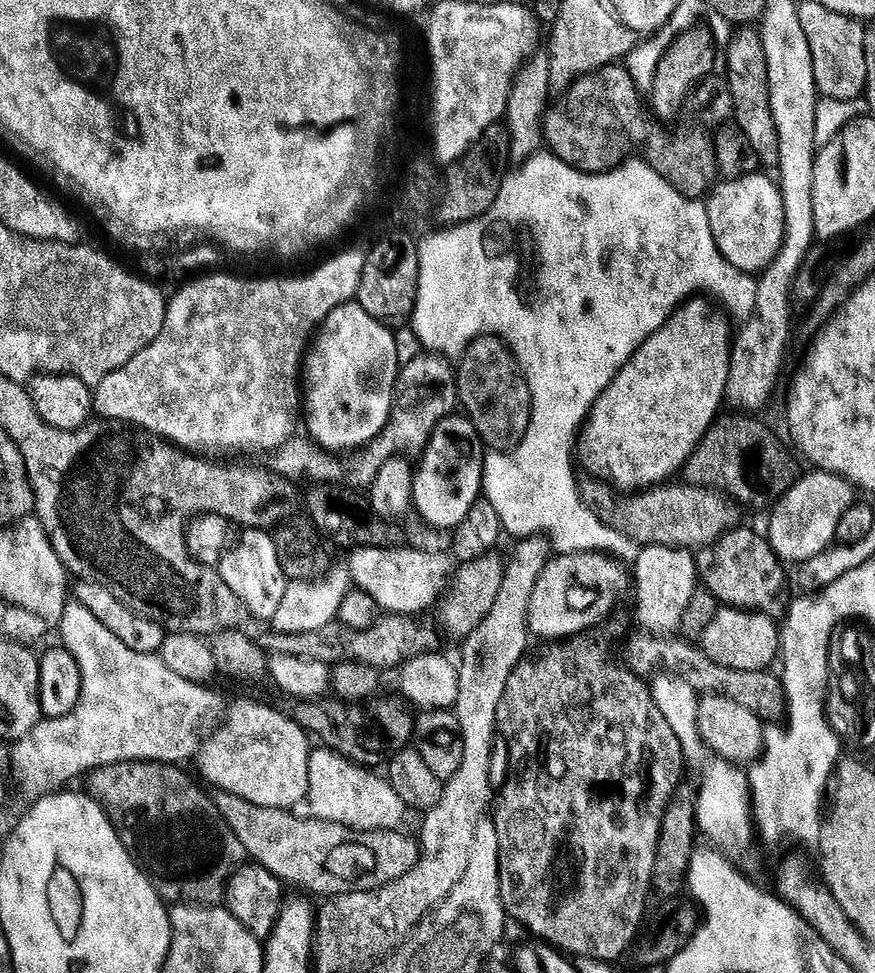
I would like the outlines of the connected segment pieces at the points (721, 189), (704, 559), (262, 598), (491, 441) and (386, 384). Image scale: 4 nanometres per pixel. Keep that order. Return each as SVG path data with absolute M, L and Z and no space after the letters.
M758 171L737 180L724 180L706 196L710 234L714 234L722 258L745 274L767 271L784 248L786 214L780 185L773 177L771 180L764 175L768 174Z
M747 526L732 529L715 544L695 553L698 580L721 605L743 608L757 614L780 618L790 607L790 576L767 539Z
M248 528L237 548L229 547L220 559L218 571L221 578L242 598L253 617L261 616L264 622L269 621L276 613L278 602L282 600L289 586L289 579L283 573L282 563L278 558L275 539L267 531L259 528Z
M481 335L464 352L458 360L458 365L454 372L455 399L460 400L463 411L466 413L472 425L476 427L476 433L481 441L489 449L498 452L511 452L518 447L526 436L527 427L531 420L531 394L528 389L528 381L524 378L519 366L516 365L515 358L508 352L506 346L498 342L498 338L493 335Z
M355 302L335 308L315 333L302 365L302 408L306 416L308 412L307 435L321 448L336 454L371 443L391 417L396 377L401 365L401 358L396 352L396 338L389 325L381 324L366 314L366 310Z

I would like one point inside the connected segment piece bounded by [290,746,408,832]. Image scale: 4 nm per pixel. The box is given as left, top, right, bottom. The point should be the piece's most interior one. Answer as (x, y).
(377, 807)

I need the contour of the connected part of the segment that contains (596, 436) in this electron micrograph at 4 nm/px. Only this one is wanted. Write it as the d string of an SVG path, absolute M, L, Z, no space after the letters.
M693 298L680 305L672 317L663 328L660 328L653 336L648 337L648 341L628 359L627 364L621 368L619 374L612 379L610 386L592 404L592 409L588 413L583 424L582 431L578 436L578 460L584 463L584 468L588 472L597 472L597 477L611 482L617 489L636 488L632 490L647 490L657 486L663 486L673 479L672 476L679 473L688 465L688 459L694 454L694 450L704 441L705 434L712 429L721 415L720 403L725 403L725 392L727 390L728 371L731 366L730 334L728 336L728 320L711 304L708 298Z

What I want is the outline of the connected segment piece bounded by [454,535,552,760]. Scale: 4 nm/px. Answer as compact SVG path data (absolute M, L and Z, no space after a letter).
M545 535L525 537L517 544L512 560L509 559L505 567L503 584L490 612L461 643L462 660L458 662L458 694L454 711L462 727L462 736L468 736L468 744L472 746L472 760L494 756L498 704L513 670L529 651L528 604L542 570L552 557L550 540Z

